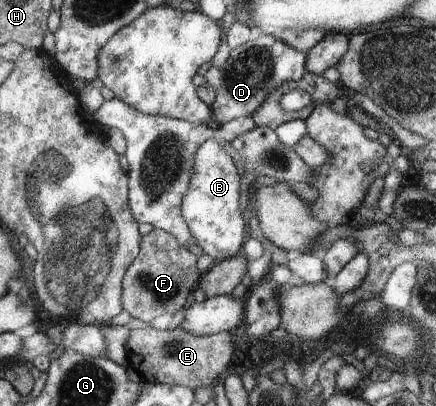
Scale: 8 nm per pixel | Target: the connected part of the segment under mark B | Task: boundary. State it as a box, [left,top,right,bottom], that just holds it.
[181,139,249,261]

